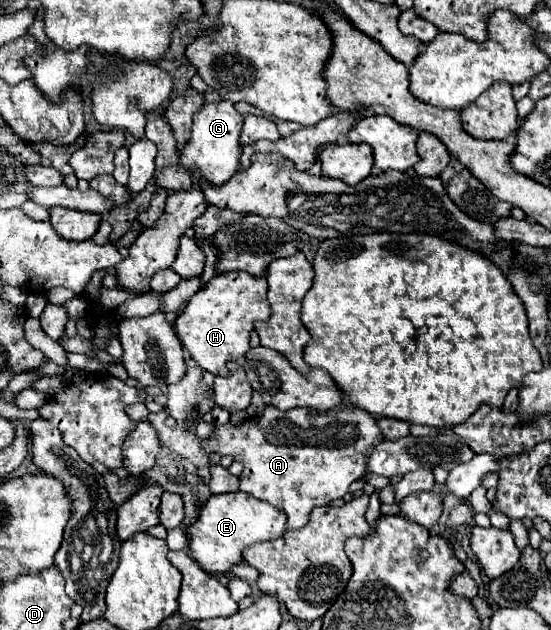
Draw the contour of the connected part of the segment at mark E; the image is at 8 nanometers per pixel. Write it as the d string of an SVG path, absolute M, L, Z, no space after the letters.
M246 492L218 494L210 496L210 500L202 506L198 518L186 532L192 558L200 564L200 568L204 568L206 572L226 572L242 560L242 550L246 546L280 538L286 532L286 514Z

